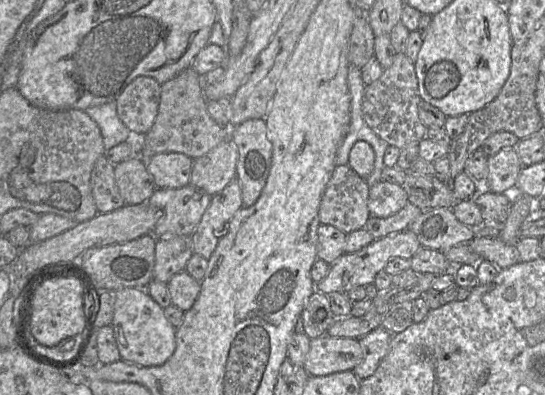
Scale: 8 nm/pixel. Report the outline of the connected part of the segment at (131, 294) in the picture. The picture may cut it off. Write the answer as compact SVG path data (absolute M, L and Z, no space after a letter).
M122 288L114 292L114 315L112 319L114 337L122 360L138 366L163 365L176 349L176 328L169 322L164 309L143 288Z

